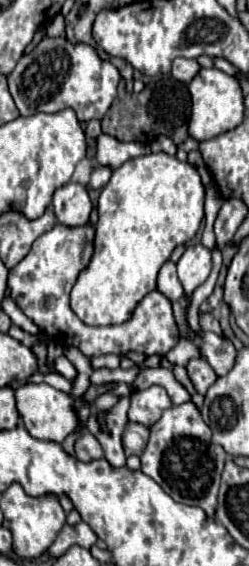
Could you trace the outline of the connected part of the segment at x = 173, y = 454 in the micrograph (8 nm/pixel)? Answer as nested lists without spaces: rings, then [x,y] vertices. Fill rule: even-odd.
[[[192,400],[180,406],[172,406],[162,414],[160,422],[156,422],[156,426],[152,426],[150,430],[152,432],[148,446],[140,456],[142,460],[140,470],[152,480],[156,480],[162,488],[166,488],[166,492],[176,502],[200,506],[210,518],[214,518],[216,496],[220,488],[220,474],[224,468],[226,452],[222,446],[212,444],[210,448],[210,438],[204,438],[204,420],[200,416],[198,406]],[[196,440],[200,440],[200,446],[196,446]]]

